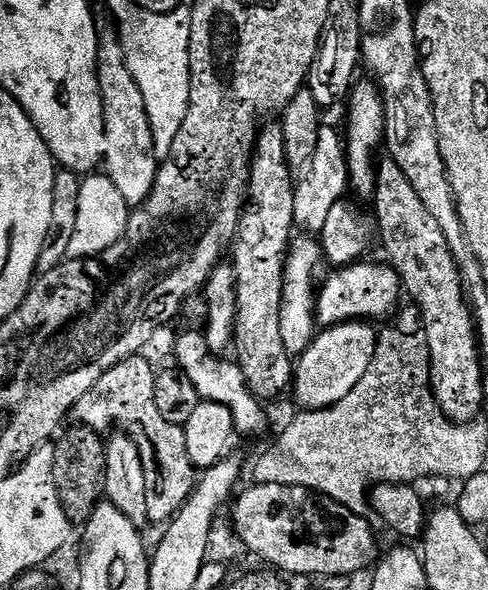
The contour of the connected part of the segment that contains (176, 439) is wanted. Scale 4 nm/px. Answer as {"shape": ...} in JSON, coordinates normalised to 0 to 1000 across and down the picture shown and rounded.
{"shape":[[[289,600],[264,603],[252,614],[227,620],[227,627],[219,627],[211,634],[211,641],[203,641],[203,647],[195,647],[195,654],[186,654],[186,661],[178,661],[178,668],[170,668],[170,675],[162,675],[162,681],[154,681],[145,705],[148,710],[158,710],[152,714],[160,720],[191,725],[209,736],[221,734],[225,731],[221,725],[230,719],[256,719],[254,731],[279,749],[297,792],[301,871],[316,890],[320,886],[336,890],[369,868],[381,847],[393,839],[400,825],[400,795],[391,783],[391,769],[383,769],[383,742],[377,724],[369,719],[342,715],[342,708],[334,708],[334,702],[326,702],[326,688],[318,688],[322,631],[293,605],[295,602]]]}

